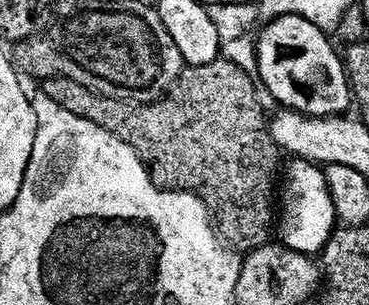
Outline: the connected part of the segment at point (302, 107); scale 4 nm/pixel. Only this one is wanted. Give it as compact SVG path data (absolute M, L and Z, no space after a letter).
M274 17L269 25L261 33L261 38L256 38L256 50L258 59L258 71L260 84L269 88L269 93L278 101L278 106L295 110L307 117L334 117L342 116L353 105L352 86L349 83L349 75L345 71L345 63L340 52L333 50L329 42L330 34L324 29L315 27L302 17Z

